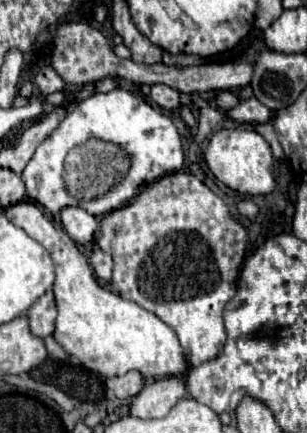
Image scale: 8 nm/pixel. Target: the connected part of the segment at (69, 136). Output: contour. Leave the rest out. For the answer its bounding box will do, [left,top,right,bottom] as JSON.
[23,89,185,215]

